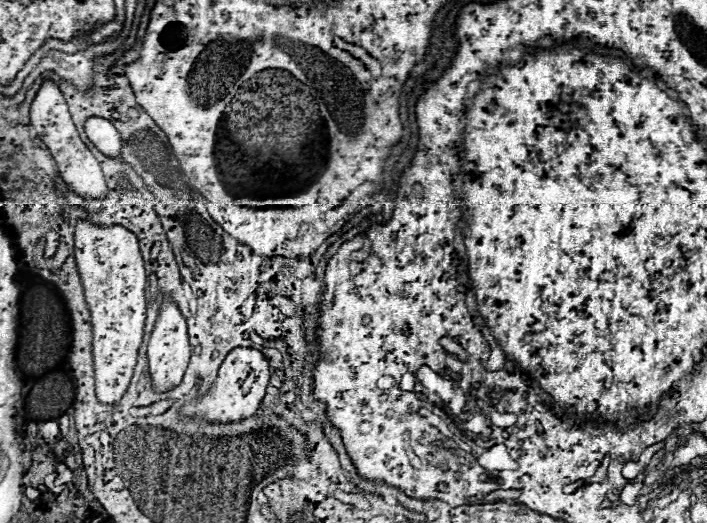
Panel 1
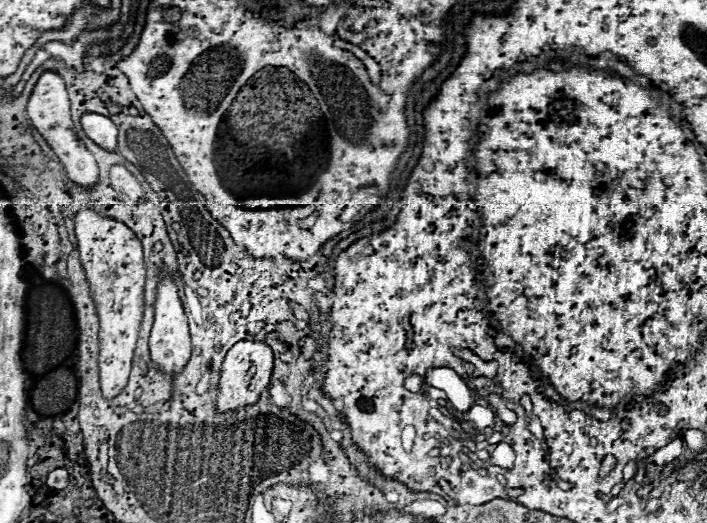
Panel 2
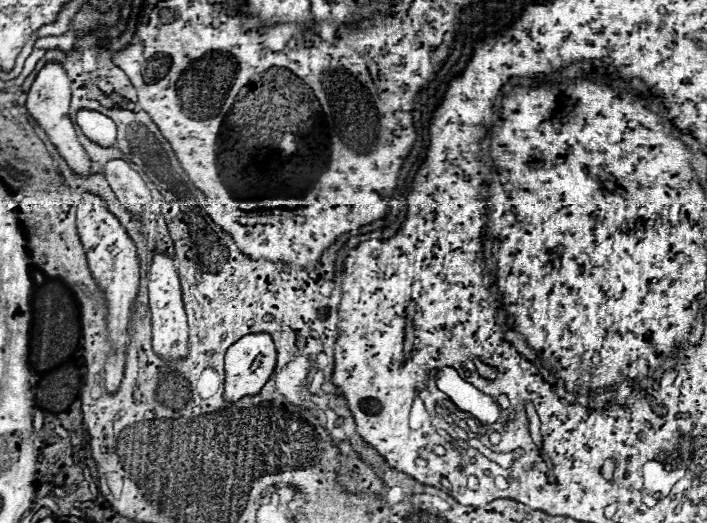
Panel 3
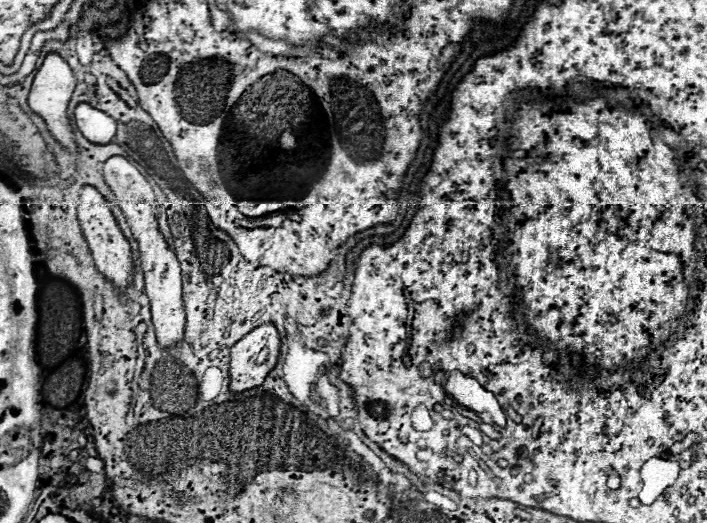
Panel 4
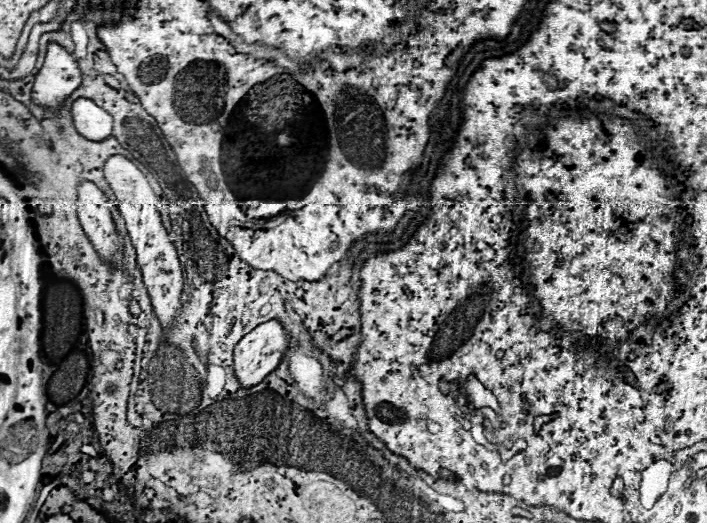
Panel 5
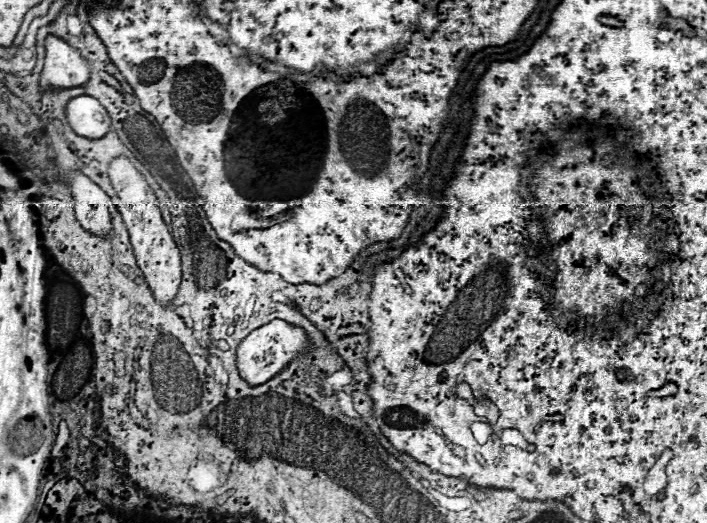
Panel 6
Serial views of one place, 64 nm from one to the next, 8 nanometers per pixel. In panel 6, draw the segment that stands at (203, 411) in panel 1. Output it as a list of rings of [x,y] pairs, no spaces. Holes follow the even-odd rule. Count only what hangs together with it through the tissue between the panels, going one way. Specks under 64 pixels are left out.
[[[276,318],[264,326],[256,328],[254,332],[250,332],[244,338],[244,342],[238,348],[238,370],[248,384],[252,384],[252,386],[264,384],[270,378],[278,376],[292,360],[302,358],[308,344],[310,344],[308,336],[300,326],[294,326],[294,324],[288,324],[286,320]]]

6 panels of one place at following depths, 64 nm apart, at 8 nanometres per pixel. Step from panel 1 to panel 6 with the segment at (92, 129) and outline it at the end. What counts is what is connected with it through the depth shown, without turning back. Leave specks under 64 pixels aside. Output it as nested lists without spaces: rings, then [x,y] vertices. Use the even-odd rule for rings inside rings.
[[[76,96],[66,104],[66,118],[72,130],[84,138],[102,138],[110,132],[110,116],[92,96]]]

